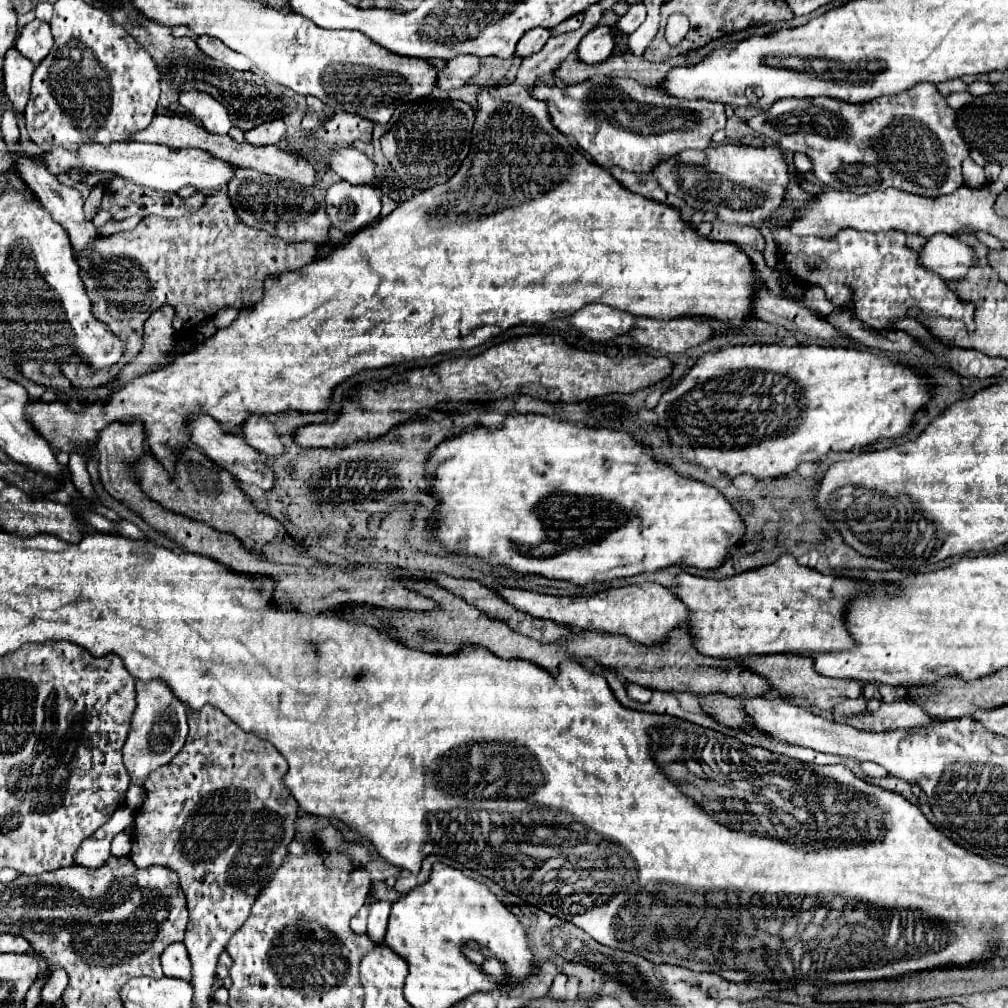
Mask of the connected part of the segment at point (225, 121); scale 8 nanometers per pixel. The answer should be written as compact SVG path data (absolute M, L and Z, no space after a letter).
M204 91L182 93L180 105L186 107L212 133L228 133L232 127L226 109L212 95Z

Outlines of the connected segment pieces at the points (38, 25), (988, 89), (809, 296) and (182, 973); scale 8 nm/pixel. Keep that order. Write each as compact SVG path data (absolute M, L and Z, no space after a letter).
M38 19L24 25L20 39L16 41L16 49L24 57L28 57L34 65L40 65L40 61L50 53L52 45L54 45L54 39L52 39L48 23Z
M976 81L969 85L969 93L973 96L994 93L994 91L996 91L996 85L994 83L988 83L988 81Z
M810 287L808 291L805 291L804 305L806 305L810 311L816 311L816 313L818 313L818 315L822 315L822 317L830 315L826 295L824 295L824 291L820 291L818 287Z
M172 943L162 953L162 969L166 977L190 979L190 959L184 943Z

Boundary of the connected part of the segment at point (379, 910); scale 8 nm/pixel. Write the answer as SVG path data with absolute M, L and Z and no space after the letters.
M376 901L370 907L370 917L368 917L368 935L382 943L384 939L384 931L386 931L386 923L388 923L388 915L390 915L390 901Z

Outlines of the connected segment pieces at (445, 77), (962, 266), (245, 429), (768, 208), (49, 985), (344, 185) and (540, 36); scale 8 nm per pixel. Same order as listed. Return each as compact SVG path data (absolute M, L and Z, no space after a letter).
M458 55L448 61L448 67L438 73L440 89L464 87L480 71L480 59L476 55Z
M936 233L922 249L920 263L938 275L944 275L944 279L960 281L968 275L968 269L974 267L974 249L952 235Z
M252 413L252 415L248 415L248 419L240 427L242 427L240 435L244 437L244 441L250 447L254 447L256 451L260 451L264 455L274 455L274 457L284 453L284 445L278 441L272 421Z
M722 143L704 151L682 151L670 159L660 159L650 175L658 185L672 195L678 195L692 211L714 211L724 223L752 225L766 229L774 211L784 199L788 183L788 167L780 149L754 149Z
M56 969L56 971L48 977L48 981L44 983L44 987L42 987L42 991L40 991L42 1003L44 1003L44 1005L54 1005L54 1003L62 997L62 991L66 989L66 985L68 985L68 975L66 975L66 971Z
M340 181L326 193L326 211L334 227L354 235L380 219L380 199L370 185L350 185L348 181Z
M536 27L536 29L528 31L528 35L524 35L524 39L520 39L520 43L516 47L516 55L528 57L532 53L538 53L544 47L544 43L550 39L550 35L552 33L546 27Z

